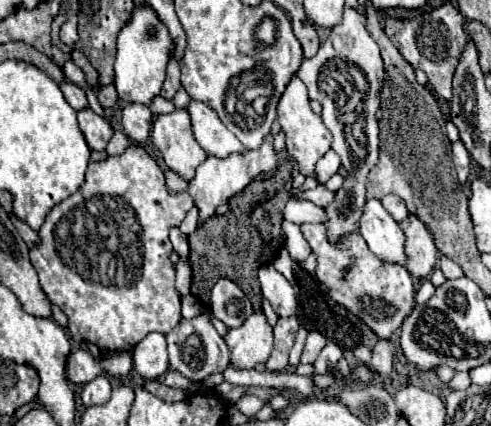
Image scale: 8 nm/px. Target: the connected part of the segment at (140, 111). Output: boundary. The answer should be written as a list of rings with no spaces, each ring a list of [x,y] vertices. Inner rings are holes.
[[[130,103],[122,109],[122,129],[136,143],[144,143],[148,139],[152,129],[152,119],[154,115],[148,105]]]

